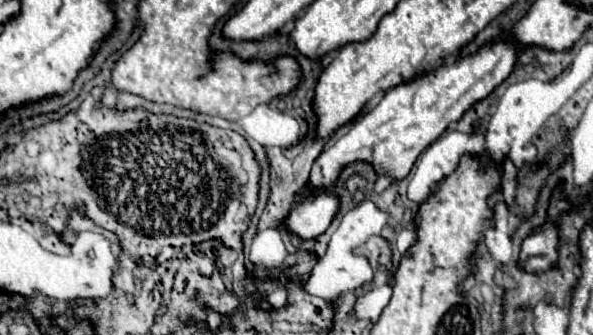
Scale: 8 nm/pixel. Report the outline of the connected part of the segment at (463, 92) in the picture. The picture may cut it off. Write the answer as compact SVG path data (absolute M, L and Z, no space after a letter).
M498 39L492 45L484 45L474 55L456 59L448 67L438 67L432 73L386 91L374 109L366 111L344 137L316 157L308 177L308 195L296 201L282 225L300 239L314 239L322 235L330 227L340 207L338 197L330 195L328 189L338 181L342 169L354 161L370 163L376 175L390 175L394 181L408 177L416 157L432 141L436 141L450 123L458 121L472 107L472 103L490 95L492 89L512 73L514 63L516 49Z

